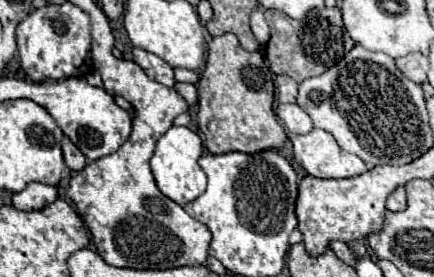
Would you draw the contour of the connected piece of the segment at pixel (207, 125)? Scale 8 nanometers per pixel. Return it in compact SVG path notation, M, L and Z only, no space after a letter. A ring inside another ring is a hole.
M221 34L215 36L209 44L209 56L205 70L197 82L197 92L199 92L199 112L197 112L197 124L203 134L205 146L213 154L223 154L223 152L247 152L255 154L267 148L279 150L285 142L285 130L279 122L279 118L273 112L273 74L269 66L265 64L263 54L247 52L241 48L239 38L235 34Z

